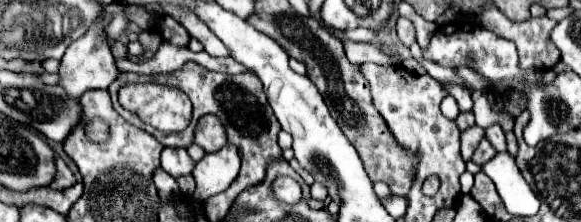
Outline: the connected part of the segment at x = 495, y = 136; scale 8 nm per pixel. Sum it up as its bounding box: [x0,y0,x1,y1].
[486,125,506,153]

